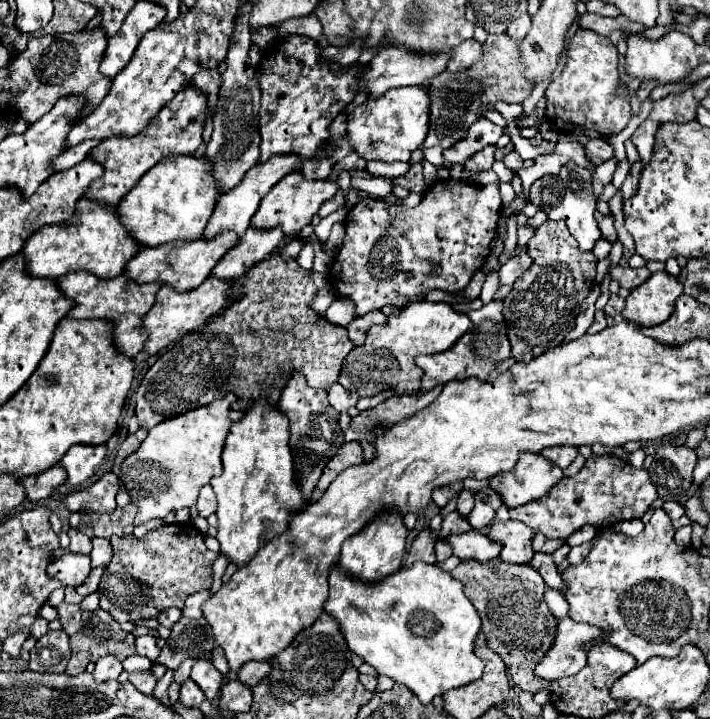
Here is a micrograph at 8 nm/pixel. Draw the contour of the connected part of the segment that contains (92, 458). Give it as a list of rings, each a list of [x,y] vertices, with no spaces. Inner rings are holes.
[[[71,446],[59,462],[61,468],[67,472],[67,484],[79,486],[87,482],[105,458],[105,452],[105,446]]]

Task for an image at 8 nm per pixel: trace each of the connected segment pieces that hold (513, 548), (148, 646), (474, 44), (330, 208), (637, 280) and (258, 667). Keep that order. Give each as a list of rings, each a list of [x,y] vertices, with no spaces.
[[[507,520],[507,522],[495,522],[489,526],[487,536],[491,540],[497,540],[503,544],[503,550],[499,558],[509,564],[527,564],[533,556],[531,548],[531,538],[533,538],[533,528],[527,524],[521,524],[517,520]]]
[[[139,636],[135,646],[137,646],[137,652],[141,656],[147,656],[151,662],[157,662],[157,658],[161,654],[161,648],[157,646],[157,638],[155,636]]]
[[[471,38],[471,40],[463,40],[461,44],[457,44],[451,52],[453,52],[453,56],[447,64],[447,70],[461,72],[461,70],[469,68],[471,64],[475,64],[483,50],[481,50],[481,44],[475,38]]]
[[[341,189],[338,190],[336,195],[329,201],[325,202],[319,209],[318,216],[325,218],[344,204],[344,195]]]
[[[611,264],[609,272],[611,272],[611,278],[619,280],[621,286],[625,286],[629,290],[637,288],[639,284],[643,284],[651,276],[651,272],[647,268],[621,268],[617,264]]]
[[[247,662],[239,668],[237,680],[251,688],[257,684],[257,680],[261,680],[261,676],[267,676],[267,674],[269,674],[269,662]]]

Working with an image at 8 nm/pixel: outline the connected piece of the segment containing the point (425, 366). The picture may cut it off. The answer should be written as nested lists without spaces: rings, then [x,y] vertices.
[[[493,300],[489,304],[485,304],[481,310],[469,312],[469,316],[485,316],[483,322],[475,324],[465,336],[461,336],[461,340],[457,340],[457,344],[441,354],[431,354],[431,356],[417,356],[415,364],[423,370],[421,378],[433,378],[429,380],[429,388],[439,384],[439,378],[443,378],[441,382],[451,382],[451,380],[467,380],[467,378],[477,378],[481,382],[489,380],[489,374],[493,370],[497,370],[497,364],[501,364],[503,360],[507,360],[511,356],[511,344],[507,340],[507,332],[505,332],[505,320],[503,320],[503,302]]]

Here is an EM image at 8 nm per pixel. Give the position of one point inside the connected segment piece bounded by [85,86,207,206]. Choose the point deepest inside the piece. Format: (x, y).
(176, 130)

